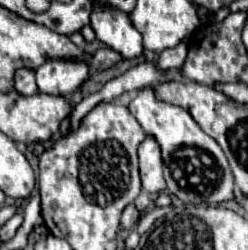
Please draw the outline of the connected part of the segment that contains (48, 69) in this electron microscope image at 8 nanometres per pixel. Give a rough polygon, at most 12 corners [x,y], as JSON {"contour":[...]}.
{"contour":[[48,59],[36,69],[38,91],[72,95],[88,63]]}

